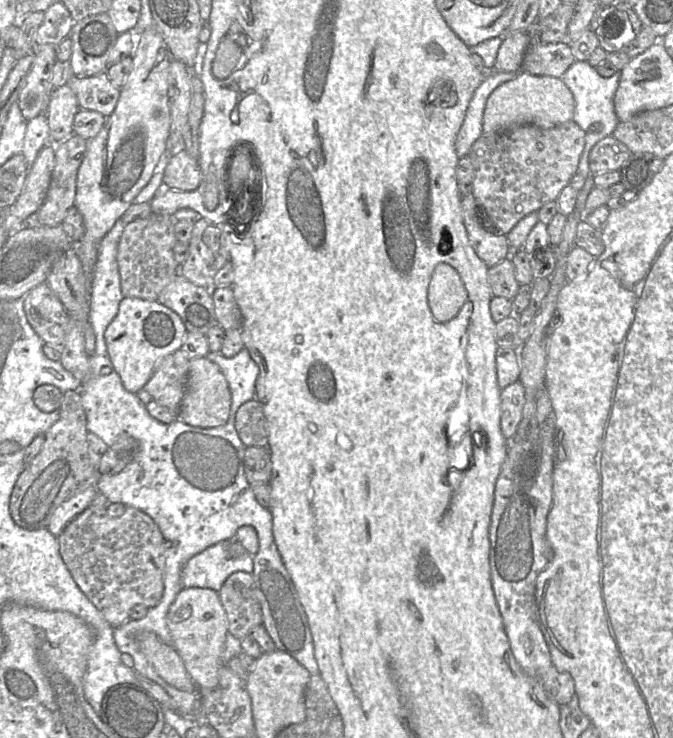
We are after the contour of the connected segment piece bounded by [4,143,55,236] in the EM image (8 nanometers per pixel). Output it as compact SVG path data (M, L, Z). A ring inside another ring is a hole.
M48 143L39 151L27 173L21 194L16 202L4 211L4 227L8 236L23 230L23 221L37 213L44 202L54 169L54 147L54 143Z

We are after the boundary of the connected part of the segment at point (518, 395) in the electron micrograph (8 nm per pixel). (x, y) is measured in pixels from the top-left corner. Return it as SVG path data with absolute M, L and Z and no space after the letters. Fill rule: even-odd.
M520 381L501 390L500 428L507 440L516 436L526 399L526 390Z

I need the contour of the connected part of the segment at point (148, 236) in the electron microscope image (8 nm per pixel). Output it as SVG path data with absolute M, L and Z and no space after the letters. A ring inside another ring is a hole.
M155 215L127 223L118 243L117 265L123 296L157 300L161 290L178 274L173 247L177 243L172 215Z

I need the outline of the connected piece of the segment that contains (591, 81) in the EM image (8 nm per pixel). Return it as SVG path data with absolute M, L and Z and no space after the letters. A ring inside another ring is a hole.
M574 61L573 64L560 77L573 95L575 108L573 121L585 132L585 146L579 160L576 174L590 177L589 154L593 146L605 137L611 136L619 120L614 111L614 95L619 85L621 71L608 78L601 77L596 69L591 67L588 62ZM599 123L602 125L602 131L590 132L590 127Z

